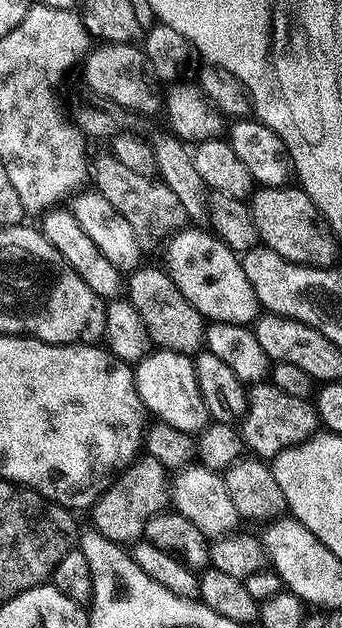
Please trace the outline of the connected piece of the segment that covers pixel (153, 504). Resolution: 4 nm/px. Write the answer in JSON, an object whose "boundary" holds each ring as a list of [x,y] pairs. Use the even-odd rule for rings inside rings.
{"boundary":[[[142,454],[133,460],[113,484],[97,498],[91,508],[92,526],[108,539],[122,545],[132,545],[142,538],[147,529],[147,521],[161,514],[171,503],[171,475],[155,457]]]}

